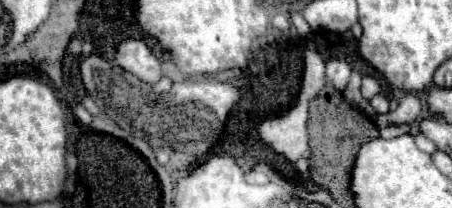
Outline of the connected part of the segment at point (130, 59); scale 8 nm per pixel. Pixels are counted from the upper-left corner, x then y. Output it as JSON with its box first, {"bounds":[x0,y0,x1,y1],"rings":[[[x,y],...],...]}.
{"bounds":[114,38,162,84],"rings":[[[128,38],[128,40],[120,42],[114,60],[120,68],[132,72],[134,76],[138,76],[140,80],[144,80],[148,84],[158,82],[162,76],[160,60],[150,52],[150,48],[142,40]]]}

